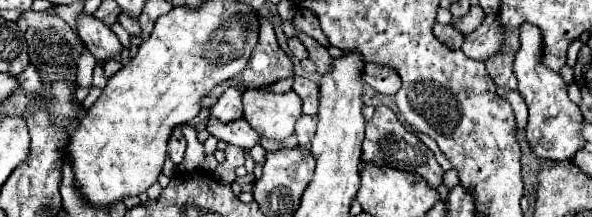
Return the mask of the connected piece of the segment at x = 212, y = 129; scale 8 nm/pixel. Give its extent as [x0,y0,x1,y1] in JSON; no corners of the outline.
[206,117,260,149]

